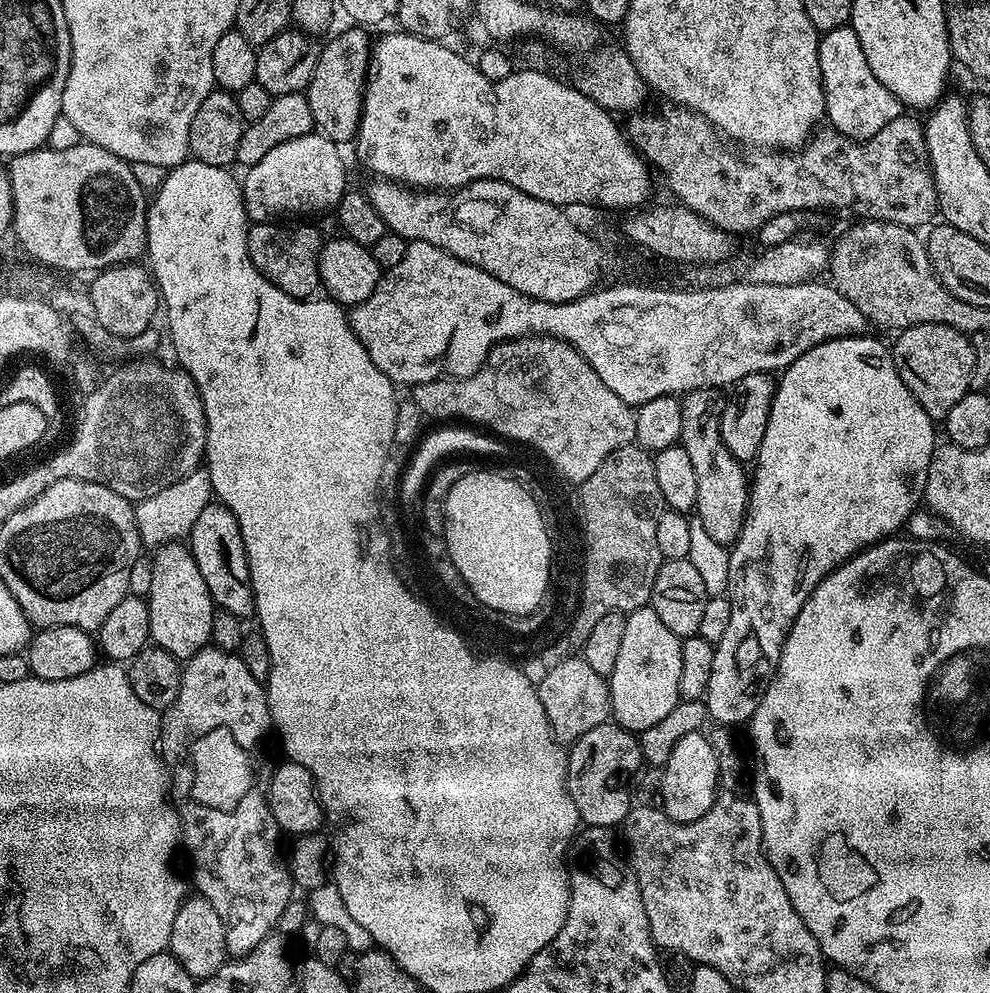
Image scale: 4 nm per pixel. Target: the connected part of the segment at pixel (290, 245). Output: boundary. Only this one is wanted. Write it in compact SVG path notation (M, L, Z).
M256 222L248 230L250 262L278 290L299 300L311 297L320 283L320 251L324 249L325 237L320 237L312 222Z

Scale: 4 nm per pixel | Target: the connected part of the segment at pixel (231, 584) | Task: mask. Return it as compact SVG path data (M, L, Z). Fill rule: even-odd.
M222 503L208 504L198 517L198 522L194 522L190 547L194 562L198 562L198 574L202 574L206 590L210 590L212 595L213 605L230 610L230 614L241 618L251 617L256 611L256 601L252 599L250 566L236 515Z

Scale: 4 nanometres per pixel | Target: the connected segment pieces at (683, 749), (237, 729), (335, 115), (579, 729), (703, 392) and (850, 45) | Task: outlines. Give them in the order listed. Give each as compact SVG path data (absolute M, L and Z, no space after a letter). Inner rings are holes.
M703 731L686 734L686 738L682 738L678 746L674 746L674 754L670 754L670 758L662 766L664 772L664 781L660 784L660 796L664 799L662 810L676 824L689 824L702 818L702 814L706 814L706 810L710 810L710 806L716 800L722 784L716 751L711 739L704 735Z
M215 646L202 649L198 654L191 656L183 665L180 674L180 689L178 698L174 703L163 709L160 717L160 743L158 751L164 757L167 771L170 773L170 788L180 788L180 796L188 796L188 792L196 792L196 788L188 788L188 780L180 780L180 764L192 764L188 756L196 752L192 748L192 740L200 736L200 732L207 732L208 728L223 728L225 732L232 732L236 740L240 740L240 756L256 756L252 764L256 764L256 772L248 768L240 768L240 788L236 788L236 776L224 784L232 796L240 792L240 806L237 808L184 808L180 815L180 830L182 833L183 847L188 847L188 856L192 859L192 880L196 883L195 891L218 910L218 918L222 918L224 929L226 929L226 946L229 957L237 958L248 956L262 943L263 940L273 935L279 918L287 904L294 899L294 885L292 874L288 871L287 859L280 856L280 839L282 833L280 827L274 822L274 814L270 810L268 801L268 782L272 775L274 760L268 757L264 749L264 743L268 740L268 732L273 731L272 715L268 709L268 693L265 685L246 670L246 662L235 652L227 652Z
M358 26L348 28L321 47L318 64L304 91L314 117L313 127L341 146L355 139L361 122L361 106L372 45L365 29Z
M568 654L557 659L542 676L544 677L538 680L542 710L546 710L548 724L561 744L571 746L578 738L582 738L582 734L594 730L594 726L609 723L612 711L609 681L602 674L597 674L592 667L586 666L579 655Z
M699 388L693 392L683 393L682 434L679 445L690 454L690 463L694 466L694 474L698 477L698 498L694 509L695 515L706 526L710 538L714 542L731 546L735 544L738 534L744 525L744 515L748 509L748 493L750 491L749 473L744 473L745 465L726 450L726 442L722 442L720 419L724 409L725 397L714 388Z
M852 27L835 28L821 35L818 66L824 87L824 114L827 123L841 137L866 141L878 134L882 126L902 115L900 100L874 78L874 70L870 70L870 62L866 62L866 54L862 51L862 42L858 42L858 34Z

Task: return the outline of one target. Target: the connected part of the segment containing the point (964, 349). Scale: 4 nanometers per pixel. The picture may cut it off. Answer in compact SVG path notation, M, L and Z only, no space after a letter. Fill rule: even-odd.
M915 324L899 333L891 345L892 361L906 382L906 390L918 398L918 406L926 410L933 422L943 422L950 410L970 390L974 370L974 350L967 335L945 324Z

